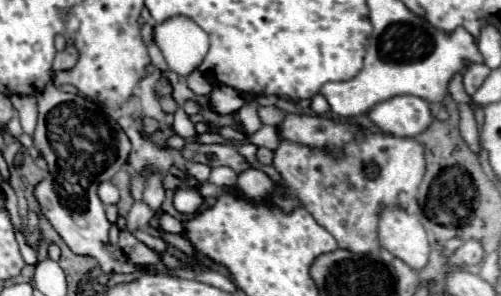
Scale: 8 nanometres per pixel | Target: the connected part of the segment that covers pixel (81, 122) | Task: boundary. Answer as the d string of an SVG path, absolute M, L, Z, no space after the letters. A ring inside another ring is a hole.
M53 84L37 96L37 112L39 120L33 132L33 144L49 166L47 178L43 178L33 190L33 196L41 206L41 214L49 220L71 252L97 258L105 274L133 274L137 266L129 264L107 240L111 224L105 216L105 206L97 196L97 186L125 166L131 150L129 138L97 102L79 94L61 92Z

